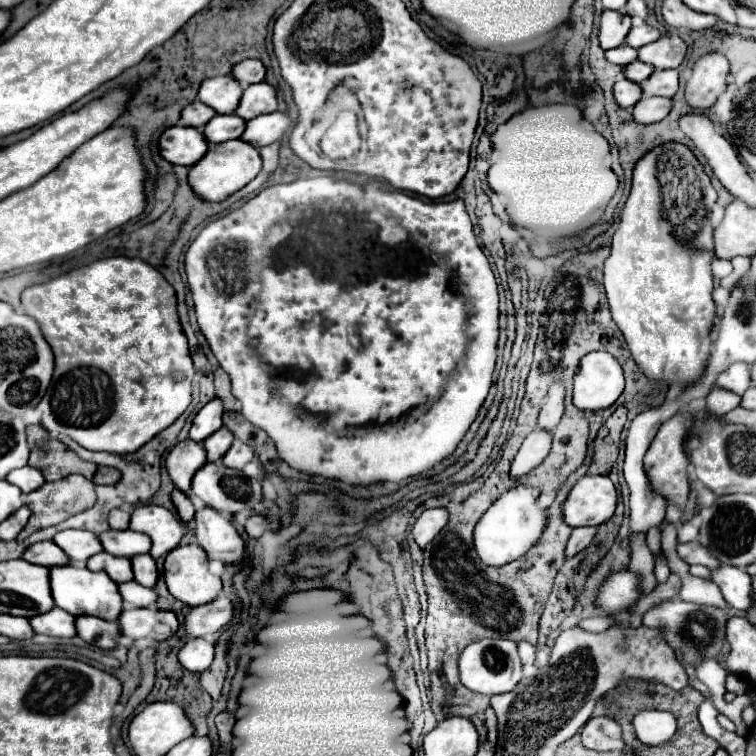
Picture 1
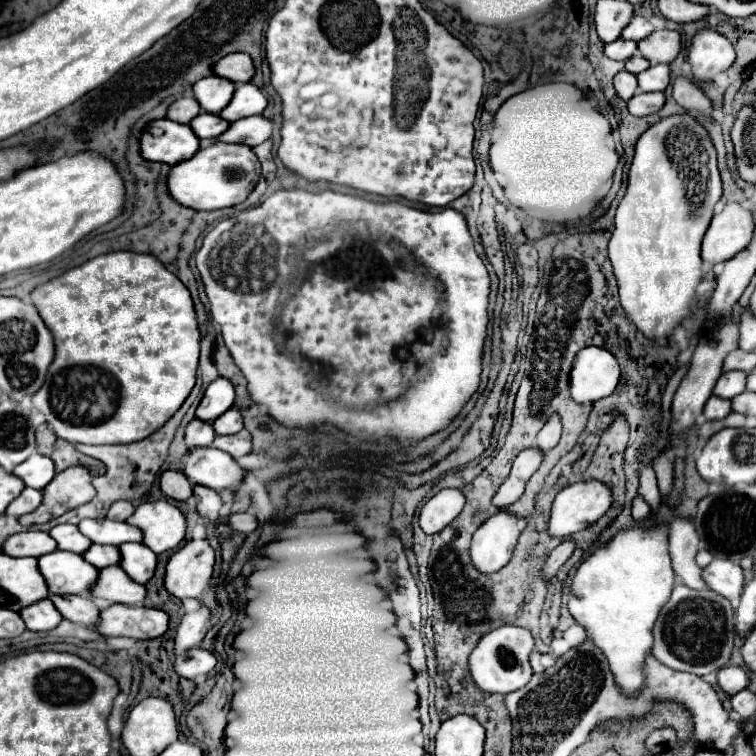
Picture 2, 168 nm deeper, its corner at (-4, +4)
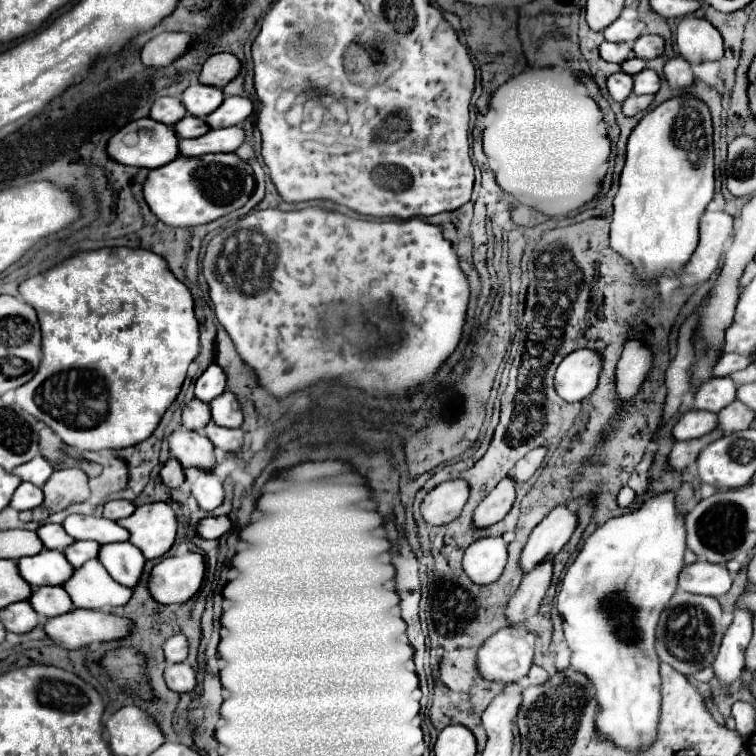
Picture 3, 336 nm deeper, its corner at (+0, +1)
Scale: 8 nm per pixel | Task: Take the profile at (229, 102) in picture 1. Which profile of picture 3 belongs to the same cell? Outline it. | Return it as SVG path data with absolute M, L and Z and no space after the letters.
M195 83L191 87L185 89L185 93L181 95L181 101L187 109L189 115L195 117L207 117L209 113L213 113L221 103L223 103L225 95L219 87L209 87L203 83Z

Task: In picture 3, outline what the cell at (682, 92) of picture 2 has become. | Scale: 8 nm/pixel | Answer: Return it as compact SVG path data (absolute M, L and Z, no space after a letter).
M681 57L669 59L665 63L665 77L667 77L671 89L687 89L687 87L691 87L695 83L691 65Z

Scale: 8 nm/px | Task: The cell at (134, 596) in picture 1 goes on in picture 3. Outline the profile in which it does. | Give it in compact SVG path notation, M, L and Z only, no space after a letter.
M91 559L83 567L75 569L73 577L63 585L63 589L69 593L75 607L93 611L121 607L133 595L131 589L113 581L97 559Z

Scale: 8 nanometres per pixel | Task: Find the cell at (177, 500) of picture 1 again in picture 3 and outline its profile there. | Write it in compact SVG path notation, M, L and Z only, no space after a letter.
M171 459L169 463L163 465L159 477L161 477L161 483L163 483L165 487L169 487L169 489L179 489L179 487L183 485L183 481L185 481L183 467L181 467L175 459Z

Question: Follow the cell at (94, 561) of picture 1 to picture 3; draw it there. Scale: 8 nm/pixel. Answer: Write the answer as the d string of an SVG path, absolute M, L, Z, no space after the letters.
M75 541L65 549L65 557L73 567L85 565L89 559L97 559L99 555L99 543L95 541Z

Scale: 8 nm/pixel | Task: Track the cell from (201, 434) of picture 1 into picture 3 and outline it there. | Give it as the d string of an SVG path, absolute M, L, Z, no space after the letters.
M211 363L209 369L195 381L195 397L203 403L211 403L215 397L223 395L225 391L225 373L219 365Z

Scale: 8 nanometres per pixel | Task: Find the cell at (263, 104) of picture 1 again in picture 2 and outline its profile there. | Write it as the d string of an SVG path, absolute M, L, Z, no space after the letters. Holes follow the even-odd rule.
M239 84L229 106L225 110L219 112L219 116L227 122L235 122L239 118L247 118L247 116L257 116L265 110L267 106L267 98L261 94L261 90L253 84ZM237 114L247 114L247 116L237 116Z

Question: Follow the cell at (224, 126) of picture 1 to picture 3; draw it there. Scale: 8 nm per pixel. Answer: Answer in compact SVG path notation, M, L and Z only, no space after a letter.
M193 115L183 117L179 123L175 123L173 129L175 129L175 133L181 139L185 139L185 137L201 137L203 133L209 131L209 127L205 125L205 121L199 119L199 117L193 117Z

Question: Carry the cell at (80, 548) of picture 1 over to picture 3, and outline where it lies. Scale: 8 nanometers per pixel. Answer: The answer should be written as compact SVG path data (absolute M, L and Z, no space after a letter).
M51 523L39 527L37 535L47 549L57 549L57 551L67 549L67 545L71 545L73 541L73 537L67 537L67 531L61 525L51 525Z

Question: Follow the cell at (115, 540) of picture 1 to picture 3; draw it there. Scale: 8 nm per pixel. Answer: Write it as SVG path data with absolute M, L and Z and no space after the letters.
M69 515L63 521L65 531L77 539L77 541L97 541L99 545L107 545L107 543L119 543L119 541L127 541L129 533L127 529L123 529L121 525L117 525L111 519L105 517L93 517L93 515Z

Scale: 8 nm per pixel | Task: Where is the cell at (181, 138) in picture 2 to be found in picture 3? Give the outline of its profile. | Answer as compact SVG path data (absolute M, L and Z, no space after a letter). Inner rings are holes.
M139 119L139 121L131 121L127 123L123 129L119 129L109 145L107 145L107 151L109 155L117 161L117 163L123 163L123 165L131 165L131 167L147 167L147 169L157 169L161 165L167 165L169 161L177 159L179 157L179 137L177 133L173 131L173 127L167 127L159 121L153 121L153 119ZM143 127L149 127L155 131L153 137L147 137L141 129Z

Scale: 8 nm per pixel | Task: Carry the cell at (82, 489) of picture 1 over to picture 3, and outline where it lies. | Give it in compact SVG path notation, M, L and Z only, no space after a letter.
M77 467L55 471L45 483L43 493L45 501L33 511L21 511L19 513L21 521L45 521L59 509L67 509L73 503L87 501L89 499L87 475Z

